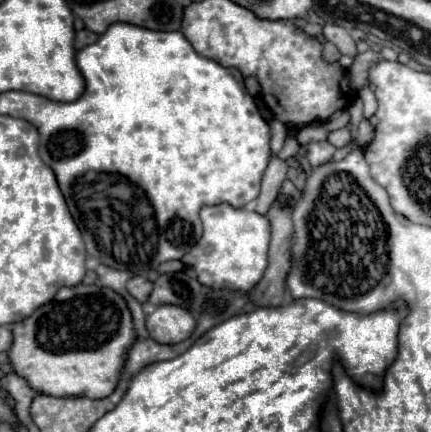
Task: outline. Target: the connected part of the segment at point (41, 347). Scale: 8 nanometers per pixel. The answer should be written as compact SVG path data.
M99 284L61 288L55 298L37 308L29 318L15 322L9 360L15 374L23 376L37 392L69 398L107 398L121 378L125 354L135 342L131 310L123 296Z

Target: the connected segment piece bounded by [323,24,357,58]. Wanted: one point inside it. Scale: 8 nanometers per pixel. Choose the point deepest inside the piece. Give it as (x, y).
(338, 35)

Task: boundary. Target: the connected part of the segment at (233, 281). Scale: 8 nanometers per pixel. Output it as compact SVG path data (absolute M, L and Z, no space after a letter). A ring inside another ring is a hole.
M229 204L205 206L201 210L203 236L181 258L183 264L197 272L197 280L213 290L229 288L249 292L263 276L267 268L267 248L271 238L269 218L245 208L233 208Z

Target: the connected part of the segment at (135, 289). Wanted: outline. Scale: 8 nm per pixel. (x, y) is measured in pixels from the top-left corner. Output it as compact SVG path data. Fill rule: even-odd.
M135 276L135 278L129 278L127 290L131 292L133 298L137 298L139 302L145 302L147 296L151 294L151 282L147 278L143 278L143 276Z

